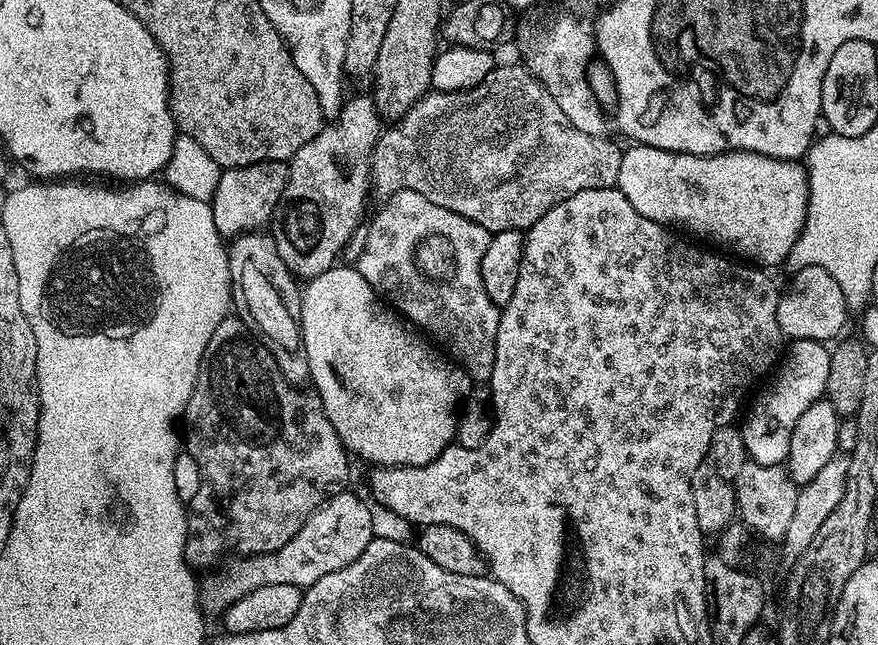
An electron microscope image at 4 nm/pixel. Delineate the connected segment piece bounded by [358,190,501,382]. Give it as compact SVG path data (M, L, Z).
M414 190L395 192L381 204L384 205L368 224L369 238L358 263L362 278L366 278L376 295L387 301L403 319L427 333L473 381L486 382L494 370L494 346L501 313L501 309L490 302L486 286L482 286L482 254L486 254L489 232L470 222L470 218L454 214L454 210L434 206L430 198L422 198L422 194Z

